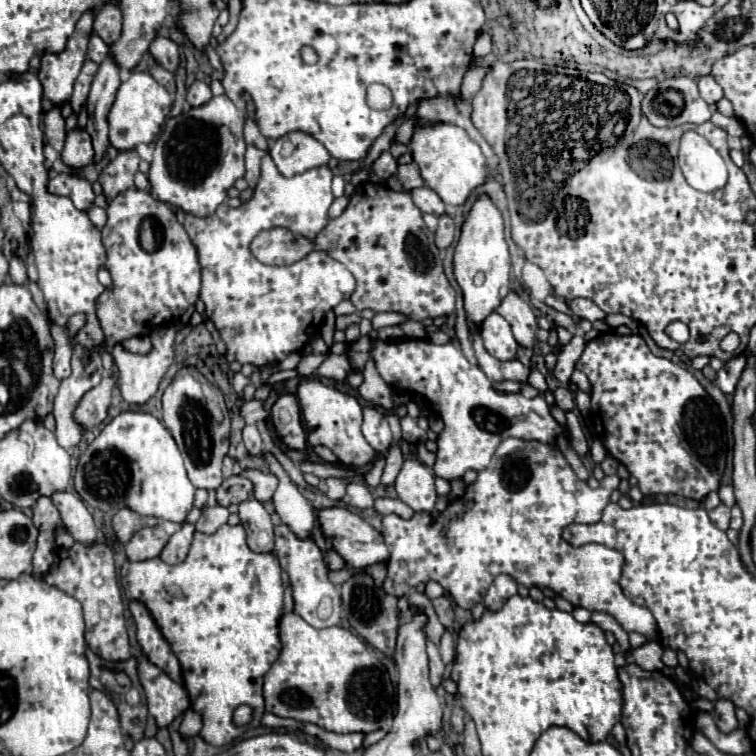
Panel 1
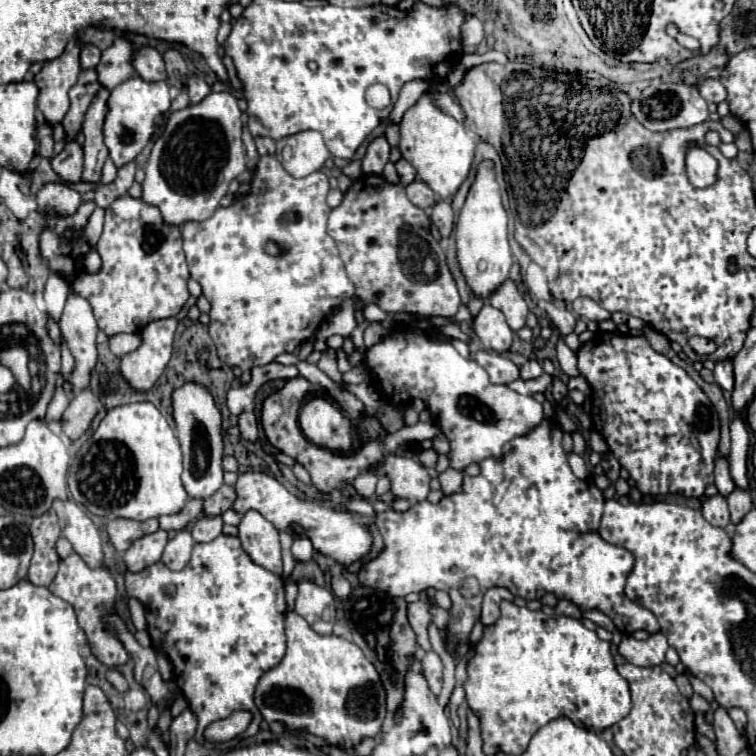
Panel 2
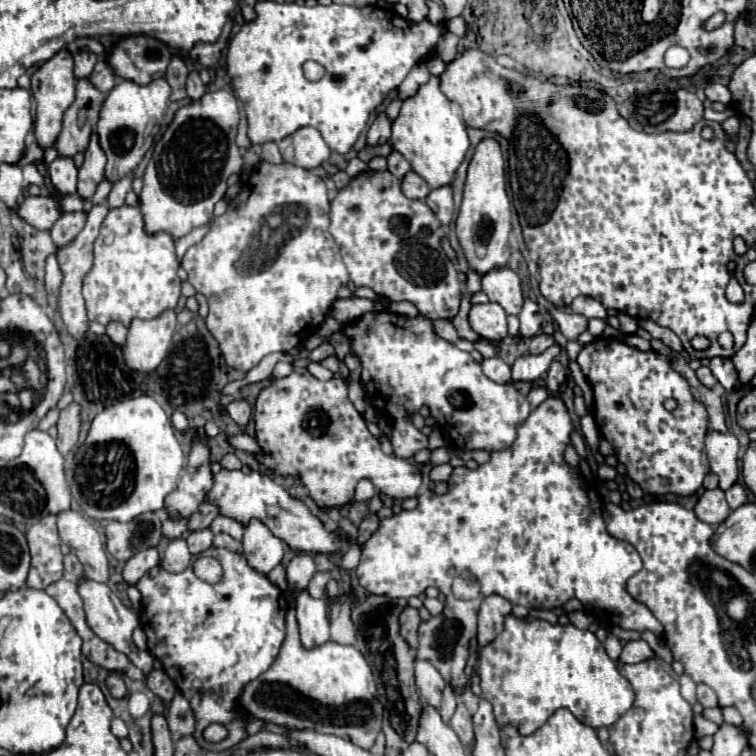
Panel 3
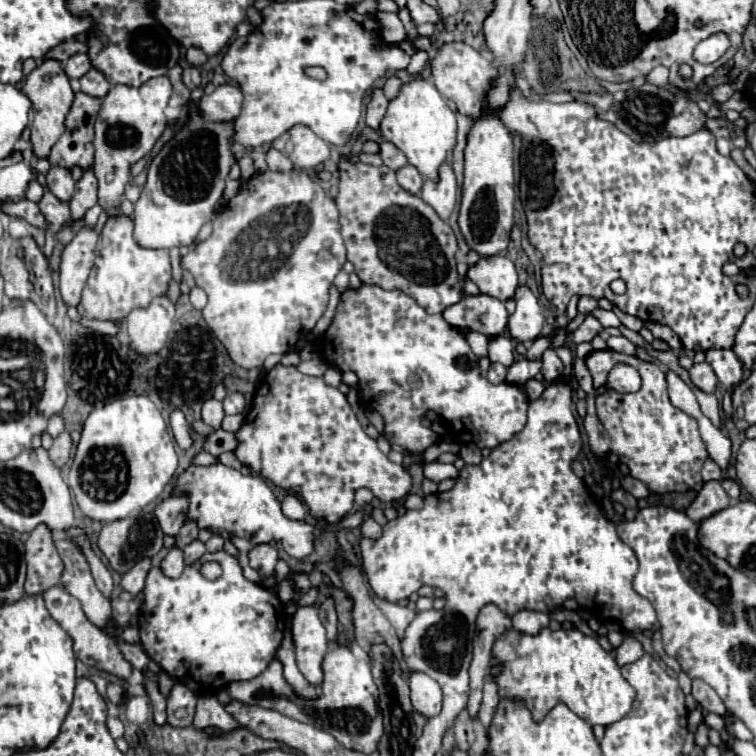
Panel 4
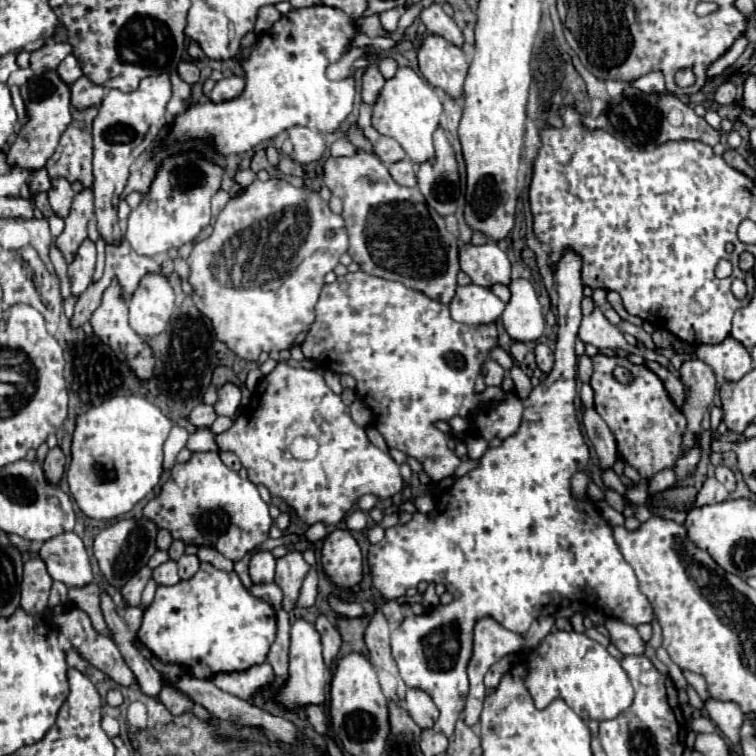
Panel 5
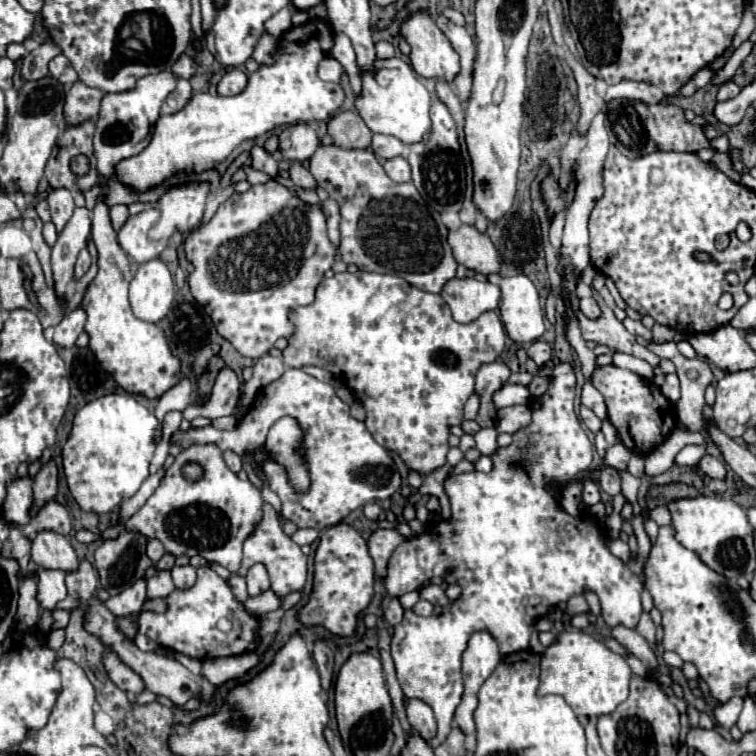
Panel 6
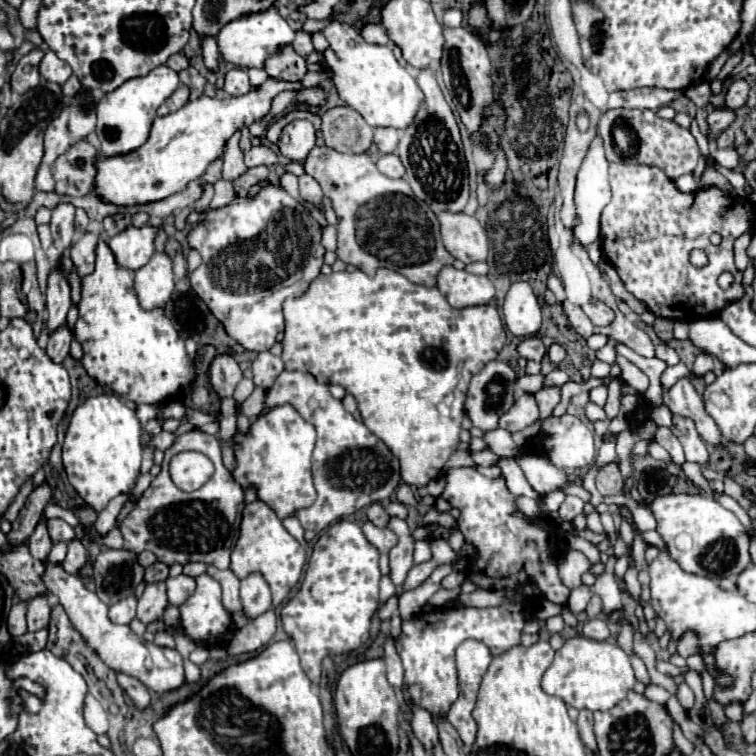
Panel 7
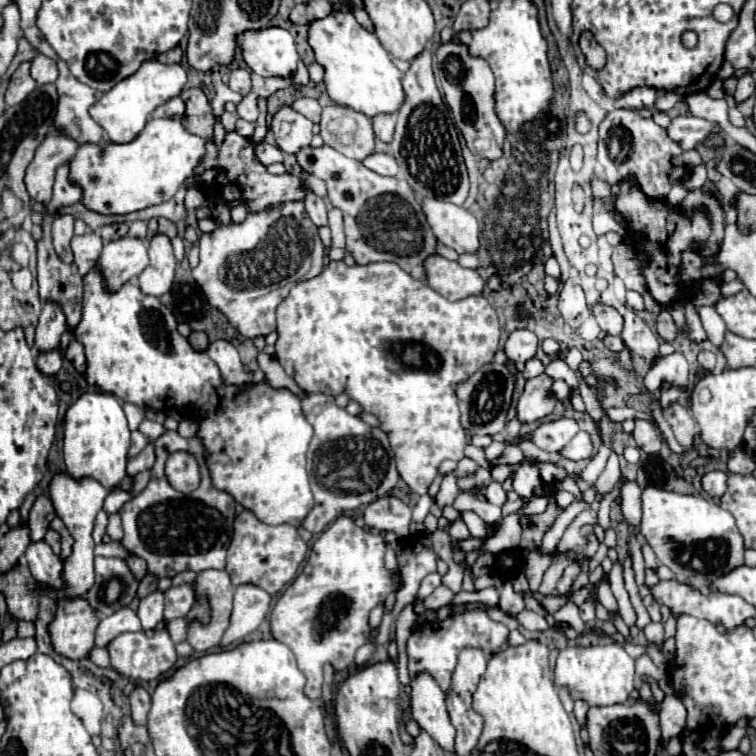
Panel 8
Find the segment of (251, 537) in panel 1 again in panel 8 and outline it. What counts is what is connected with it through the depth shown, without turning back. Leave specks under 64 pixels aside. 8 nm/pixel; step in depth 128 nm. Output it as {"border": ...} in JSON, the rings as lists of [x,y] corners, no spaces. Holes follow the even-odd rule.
{"border":[[[254,584],[238,586],[234,592],[234,610],[230,626],[222,638],[222,644],[232,644],[254,632],[270,612],[270,600],[270,594]]]}

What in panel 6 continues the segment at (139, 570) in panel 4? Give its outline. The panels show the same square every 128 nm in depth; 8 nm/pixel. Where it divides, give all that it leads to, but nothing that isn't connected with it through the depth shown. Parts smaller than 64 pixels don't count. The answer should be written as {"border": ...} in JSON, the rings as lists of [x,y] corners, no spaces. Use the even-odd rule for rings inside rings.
{"border":[[[138,580],[132,588],[126,588],[120,596],[112,596],[106,600],[108,610],[118,618],[128,618],[132,614],[140,614],[142,604],[146,600],[146,582]]]}

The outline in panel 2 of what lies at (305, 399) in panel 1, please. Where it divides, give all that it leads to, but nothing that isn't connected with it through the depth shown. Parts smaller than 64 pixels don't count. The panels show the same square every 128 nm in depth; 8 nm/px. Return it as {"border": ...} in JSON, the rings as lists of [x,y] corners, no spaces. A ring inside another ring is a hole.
{"border":[[[326,396],[310,398],[302,406],[298,420],[304,436],[316,446],[338,452],[348,452],[356,446],[352,422],[342,412],[342,408]]]}

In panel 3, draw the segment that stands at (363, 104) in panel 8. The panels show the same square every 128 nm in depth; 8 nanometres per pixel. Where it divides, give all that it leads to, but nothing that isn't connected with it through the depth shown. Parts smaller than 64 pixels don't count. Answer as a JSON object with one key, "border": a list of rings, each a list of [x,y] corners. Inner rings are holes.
{"border":[[[432,76],[426,84],[422,84],[414,96],[402,102],[400,114],[392,122],[390,144],[410,162],[412,170],[420,174],[428,182],[428,186],[440,188],[452,182],[454,172],[464,160],[470,142],[464,120],[452,112],[450,100],[440,92],[436,76]]]}

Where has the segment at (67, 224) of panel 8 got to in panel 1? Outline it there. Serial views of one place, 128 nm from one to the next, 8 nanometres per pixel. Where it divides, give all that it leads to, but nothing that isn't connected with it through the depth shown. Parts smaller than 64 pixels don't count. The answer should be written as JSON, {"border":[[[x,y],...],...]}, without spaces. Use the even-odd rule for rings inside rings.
{"border":[[[72,130],[66,138],[66,146],[62,150],[62,162],[70,168],[82,168],[92,162],[92,138],[86,130]]]}

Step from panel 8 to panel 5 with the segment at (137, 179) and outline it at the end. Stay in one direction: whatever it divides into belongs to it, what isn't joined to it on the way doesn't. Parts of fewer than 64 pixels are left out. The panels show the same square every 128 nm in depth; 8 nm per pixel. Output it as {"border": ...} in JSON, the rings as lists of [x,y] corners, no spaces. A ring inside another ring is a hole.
{"border":[[[312,6],[312,8],[300,8],[292,10],[290,14],[284,14],[264,36],[260,38],[250,54],[248,60],[242,62],[244,66],[244,78],[246,78],[246,88],[240,96],[228,102],[220,102],[214,106],[214,124],[206,124],[206,102],[192,104],[186,108],[182,114],[178,114],[172,120],[172,126],[168,126],[168,142],[184,142],[188,138],[196,140],[210,140],[210,146],[218,154],[242,154],[252,150],[264,140],[270,140],[278,136],[282,130],[292,128],[292,126],[308,126],[312,130],[320,132],[332,132],[338,130],[340,124],[348,118],[354,106],[354,78],[346,78],[342,82],[330,82],[326,78],[326,66],[330,62],[336,62],[340,56],[344,56],[346,46],[352,42],[352,36],[356,32],[356,24],[344,16],[344,12],[330,8],[330,6]]]}

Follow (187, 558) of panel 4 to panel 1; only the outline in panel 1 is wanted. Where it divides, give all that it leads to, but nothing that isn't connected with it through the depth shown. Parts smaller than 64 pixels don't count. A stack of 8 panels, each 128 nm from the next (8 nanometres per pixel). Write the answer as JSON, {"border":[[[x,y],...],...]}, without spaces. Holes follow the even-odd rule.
{"border":[[[214,506],[214,508],[202,508],[202,516],[198,518],[198,522],[194,524],[196,526],[196,532],[202,532],[202,534],[214,534],[222,524],[228,522],[228,516],[230,512],[226,508],[220,508],[220,506]]]}

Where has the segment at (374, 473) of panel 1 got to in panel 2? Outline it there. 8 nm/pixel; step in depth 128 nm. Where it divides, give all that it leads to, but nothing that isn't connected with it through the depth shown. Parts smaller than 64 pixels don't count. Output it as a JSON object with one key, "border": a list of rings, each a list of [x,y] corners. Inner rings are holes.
{"border":[[[360,474],[360,476],[354,480],[354,488],[356,488],[356,492],[358,492],[362,498],[370,498],[370,496],[374,496],[376,482],[378,482],[378,476],[376,476],[376,474]]]}

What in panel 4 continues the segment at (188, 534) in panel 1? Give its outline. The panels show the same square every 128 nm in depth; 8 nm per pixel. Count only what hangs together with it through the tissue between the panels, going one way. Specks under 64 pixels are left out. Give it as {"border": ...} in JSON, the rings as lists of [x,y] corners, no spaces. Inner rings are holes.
{"border":[[[172,548],[168,550],[166,558],[162,560],[162,572],[168,576],[168,578],[178,578],[184,570],[184,554],[180,548]]]}

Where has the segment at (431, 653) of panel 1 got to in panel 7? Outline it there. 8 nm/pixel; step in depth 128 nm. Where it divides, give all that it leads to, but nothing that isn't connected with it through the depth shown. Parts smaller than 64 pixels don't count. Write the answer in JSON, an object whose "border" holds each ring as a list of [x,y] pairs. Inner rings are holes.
{"border":[[[418,706],[414,708],[412,732],[420,740],[420,744],[424,746],[426,752],[430,752],[434,748],[434,744],[438,744],[438,732],[436,732],[434,720],[432,720],[430,712],[424,710],[424,708],[418,708]]]}

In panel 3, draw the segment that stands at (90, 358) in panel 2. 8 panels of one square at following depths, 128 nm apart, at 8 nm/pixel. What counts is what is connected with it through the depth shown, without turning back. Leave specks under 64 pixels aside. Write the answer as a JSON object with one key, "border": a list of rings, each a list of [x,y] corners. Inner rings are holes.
{"border":[[[100,204],[100,206],[94,206],[88,216],[86,216],[86,226],[82,228],[82,232],[70,242],[66,244],[64,248],[58,250],[58,264],[60,264],[60,270],[62,270],[62,286],[60,286],[60,312],[62,312],[62,320],[68,328],[68,332],[74,336],[74,338],[80,338],[84,336],[84,332],[88,330],[88,316],[86,316],[86,304],[84,304],[84,298],[82,298],[82,280],[84,276],[90,272],[92,268],[92,244],[98,236],[98,230],[100,230],[100,224],[104,220],[104,216],[108,214],[108,204]]]}

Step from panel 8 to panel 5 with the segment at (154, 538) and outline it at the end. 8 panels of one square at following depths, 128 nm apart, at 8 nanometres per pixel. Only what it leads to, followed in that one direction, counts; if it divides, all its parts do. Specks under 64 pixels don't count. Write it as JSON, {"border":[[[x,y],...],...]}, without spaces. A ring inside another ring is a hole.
{"border":[[[192,452],[190,460],[184,464],[174,464],[170,470],[170,478],[162,484],[162,490],[156,498],[148,500],[142,508],[142,516],[152,520],[158,530],[168,530],[174,540],[182,540],[186,546],[194,544],[198,548],[212,548],[232,562],[242,560],[242,556],[256,546],[260,546],[268,538],[270,514],[268,504],[260,498],[256,484],[250,480],[242,480],[238,472],[224,466],[218,452]]]}

